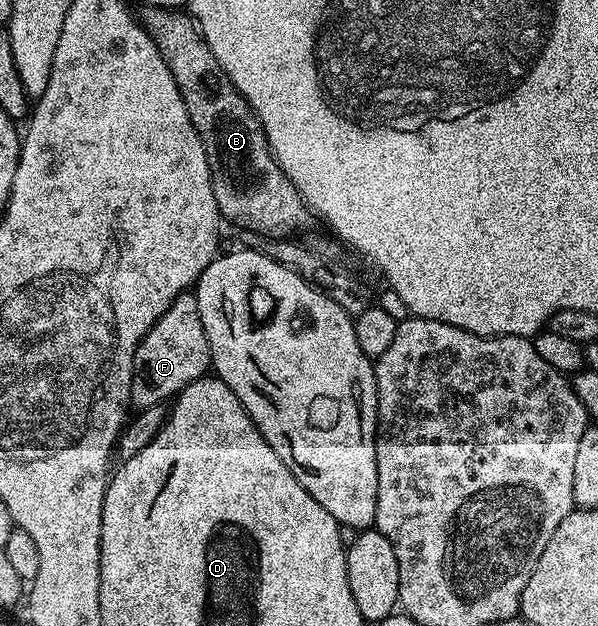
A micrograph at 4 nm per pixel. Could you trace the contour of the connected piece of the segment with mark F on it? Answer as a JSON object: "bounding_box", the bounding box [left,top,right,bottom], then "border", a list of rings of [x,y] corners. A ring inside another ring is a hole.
{"bounding_box":[131,293,212,408],"border":[[[182,293],[166,312],[162,312],[134,352],[131,405],[137,408],[159,406],[175,399],[191,382],[205,377],[211,365],[212,353],[206,340],[206,328],[202,328],[202,312],[198,312],[196,295]]]}

